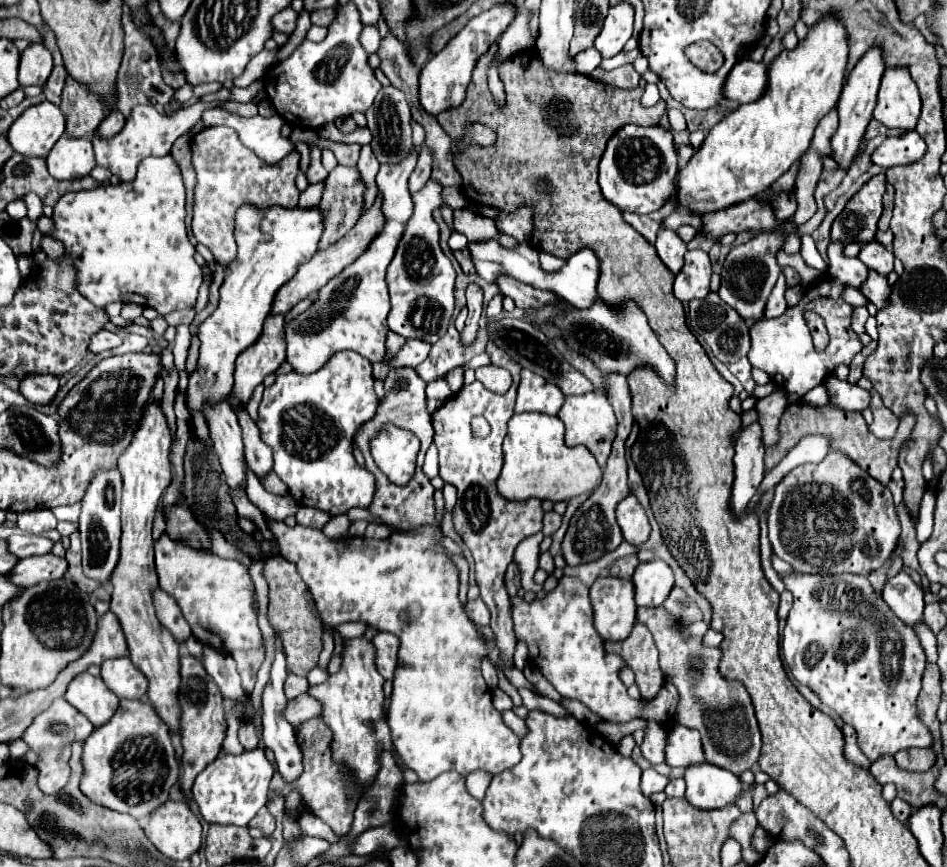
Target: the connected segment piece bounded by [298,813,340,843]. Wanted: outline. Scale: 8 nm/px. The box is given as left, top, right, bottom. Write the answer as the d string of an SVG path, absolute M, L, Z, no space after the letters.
M302 813L300 815L300 821L298 825L302 827L302 833L304 835L310 835L310 837L320 837L320 839L326 839L328 843L336 843L340 837L332 833L332 829L328 825L324 825L318 817L310 815L310 813Z

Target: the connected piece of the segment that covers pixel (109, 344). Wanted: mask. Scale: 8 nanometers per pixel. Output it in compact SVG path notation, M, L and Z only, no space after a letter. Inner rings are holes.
M102 329L102 331L98 331L98 333L92 337L92 341L90 341L90 351L92 351L92 353L100 353L100 351L106 351L106 349L118 347L118 343L122 343L122 337L120 337L120 335L116 335L116 333L108 331L108 329Z

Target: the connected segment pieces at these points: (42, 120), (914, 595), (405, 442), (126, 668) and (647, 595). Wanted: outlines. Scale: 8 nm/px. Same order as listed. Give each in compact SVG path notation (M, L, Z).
M50 101L26 109L10 127L8 141L16 153L46 157L54 143L64 135L66 119Z
M898 573L896 577L888 579L884 585L884 601L890 609L906 623L914 625L922 621L924 611L924 591L918 583L914 583L906 573Z
M396 425L382 427L382 431L370 439L370 453L376 465L382 465L382 473L388 475L394 485L406 485L410 481L418 449L418 437Z
M128 657L110 659L102 663L102 679L110 691L120 699L144 699L148 691L148 679L138 671Z
M652 559L636 567L632 583L638 607L660 607L674 587L674 575L664 561Z

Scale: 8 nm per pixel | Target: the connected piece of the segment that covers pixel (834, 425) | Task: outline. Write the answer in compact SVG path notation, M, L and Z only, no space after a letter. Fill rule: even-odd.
M792 403L782 419L780 419L780 427L778 427L778 443L772 445L772 447L766 447L766 457L764 457L764 463L766 463L766 473L772 471L780 459L786 457L786 453L798 445L798 441L802 437L808 437L808 435L824 435L830 439L830 451L842 451L846 457L854 459L854 463L858 463L858 467L862 467L864 471L868 471L870 477L874 477L876 481L880 483L888 483L890 477L892 477L892 471L894 467L898 465L898 451L902 449L902 443L906 441L906 437L910 437L910 431L914 429L914 415L910 415L910 411L906 411L906 415L902 415L902 421L900 421L900 427L896 431L896 437L894 439L878 439L874 437L870 431L868 431L868 425L862 417L862 413L858 411L840 411L832 405L822 405L822 407L812 407L812 405L806 405L806 403Z

